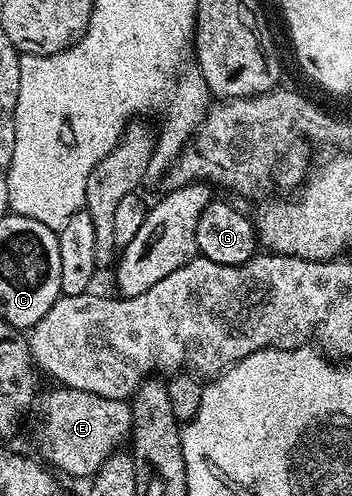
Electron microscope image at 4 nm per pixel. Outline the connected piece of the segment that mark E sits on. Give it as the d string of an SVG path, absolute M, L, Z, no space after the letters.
M53 387L46 394L39 396L36 401L36 408L32 413L32 421L34 417L34 437L38 440L38 449L42 452L41 460L45 462L51 470L57 471L59 474L67 473L70 477L86 477L85 479L93 478L94 474L98 472L98 468L105 463L115 451L122 446L128 438L131 436L132 430L134 428L134 416L130 410L130 401L121 401L120 399L104 399L100 395L95 393L89 393L88 391L80 391L79 389L68 389L65 387Z

